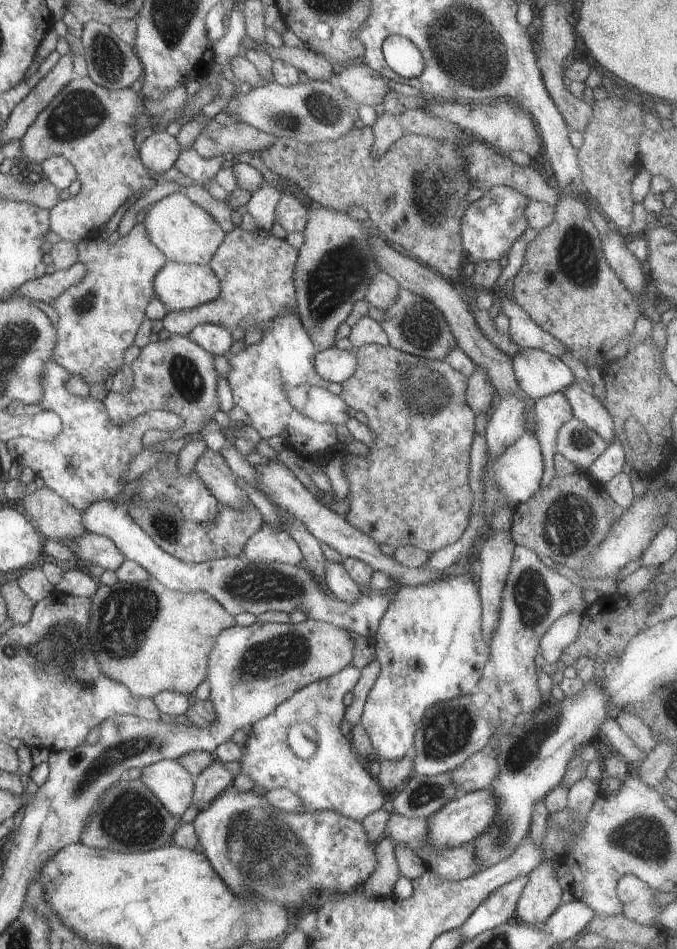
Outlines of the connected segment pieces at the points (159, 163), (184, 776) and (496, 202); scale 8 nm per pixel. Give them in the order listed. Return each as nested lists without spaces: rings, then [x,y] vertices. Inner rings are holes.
[[[159,132],[145,138],[140,145],[139,155],[142,164],[152,172],[160,174],[174,166],[179,157],[181,144],[168,132]]]
[[[164,759],[141,769],[144,786],[170,814],[181,817],[193,803],[192,775],[177,760]]]
[[[500,185],[484,192],[484,196],[467,206],[461,220],[461,239],[468,259],[475,261],[500,260],[526,230],[525,210],[531,200],[516,189]]]

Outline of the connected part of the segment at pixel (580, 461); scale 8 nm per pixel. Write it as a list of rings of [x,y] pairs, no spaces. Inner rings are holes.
[[[572,417],[557,432],[555,452],[560,452],[568,462],[587,469],[609,445],[595,430],[579,418]]]

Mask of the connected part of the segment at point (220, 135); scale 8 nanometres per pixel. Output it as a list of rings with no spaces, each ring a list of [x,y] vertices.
[[[213,118],[204,127],[193,147],[205,159],[230,154],[238,157],[243,152],[258,156],[278,138],[261,131],[251,124],[240,121],[238,124],[222,126]]]

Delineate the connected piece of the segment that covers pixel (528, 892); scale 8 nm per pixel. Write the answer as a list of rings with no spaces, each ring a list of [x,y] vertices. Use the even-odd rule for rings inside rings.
[[[554,860],[542,861],[528,876],[528,884],[517,902],[515,917],[533,927],[544,924],[563,903],[563,890],[556,878]]]

